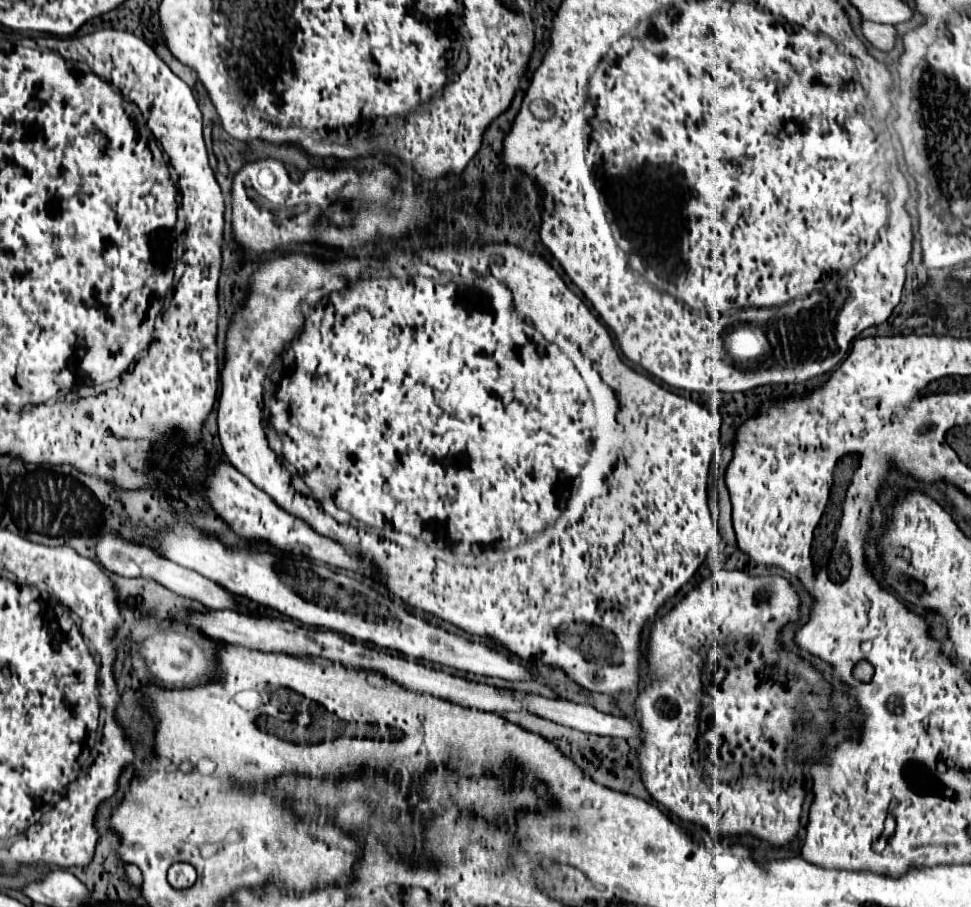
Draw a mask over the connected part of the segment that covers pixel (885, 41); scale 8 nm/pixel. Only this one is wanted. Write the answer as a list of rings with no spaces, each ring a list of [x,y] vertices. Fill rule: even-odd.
[[[863,22],[863,38],[883,52],[891,52],[897,40],[897,28],[877,22]]]

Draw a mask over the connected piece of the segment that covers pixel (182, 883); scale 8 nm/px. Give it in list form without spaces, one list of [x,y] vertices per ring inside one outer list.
[[[173,864],[167,876],[173,888],[191,888],[195,884],[195,878],[197,878],[197,872],[191,864]]]

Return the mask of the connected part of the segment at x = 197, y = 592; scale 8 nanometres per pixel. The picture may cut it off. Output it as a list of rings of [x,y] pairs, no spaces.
[[[103,534],[97,538],[97,560],[99,564],[113,572],[113,574],[119,574],[119,576],[125,576],[125,578],[137,578],[137,576],[153,576],[157,582],[161,582],[163,586],[167,586],[171,592],[179,594],[179,596],[185,596],[185,598],[191,598],[191,600],[197,600],[201,602],[203,606],[211,608],[211,610],[235,610],[235,612],[249,612],[245,610],[237,600],[235,596],[229,592],[229,590],[223,590],[219,584],[207,580],[205,576],[189,570],[189,568],[183,568],[167,558],[161,558],[157,556],[153,550],[149,548],[143,548],[143,546],[135,546],[127,540],[121,540],[119,536],[113,536],[113,534]]]

